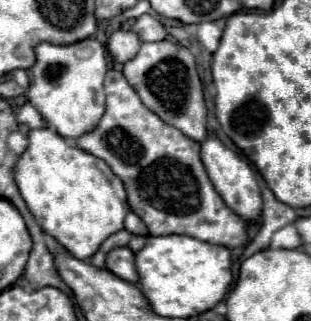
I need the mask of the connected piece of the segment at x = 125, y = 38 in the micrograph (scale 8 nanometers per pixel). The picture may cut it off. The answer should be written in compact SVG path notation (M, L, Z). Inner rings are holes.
M117 30L115 34L111 34L111 38L107 42L109 56L119 64L129 62L137 54L139 46L141 46L141 40L131 30Z

